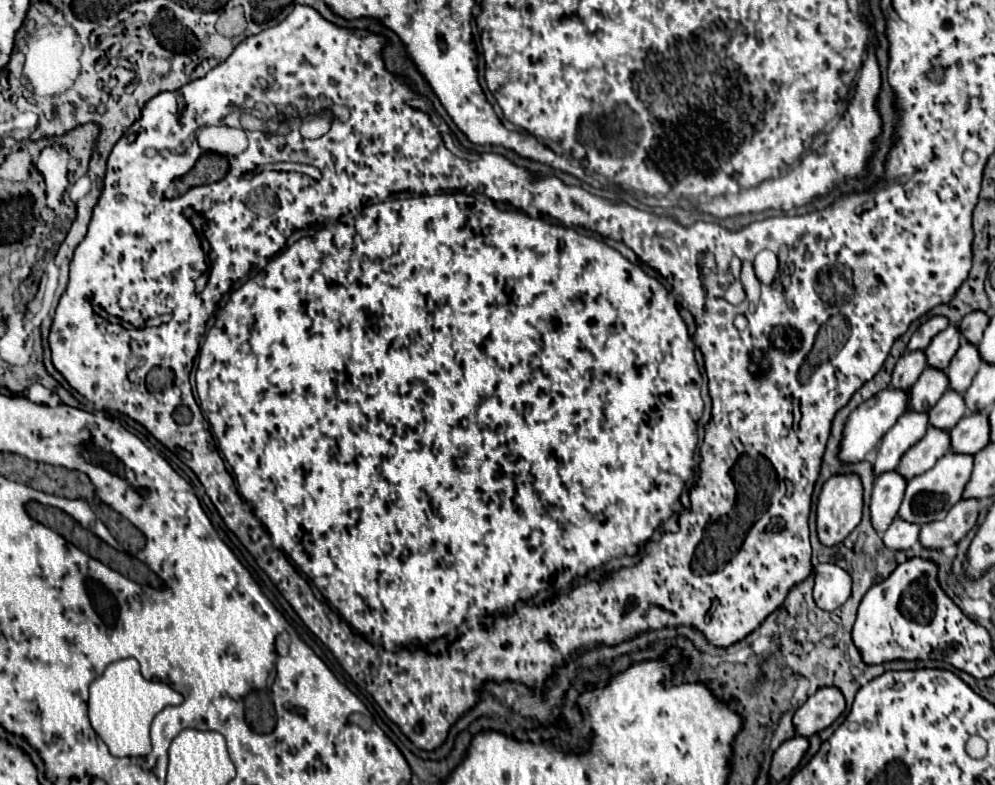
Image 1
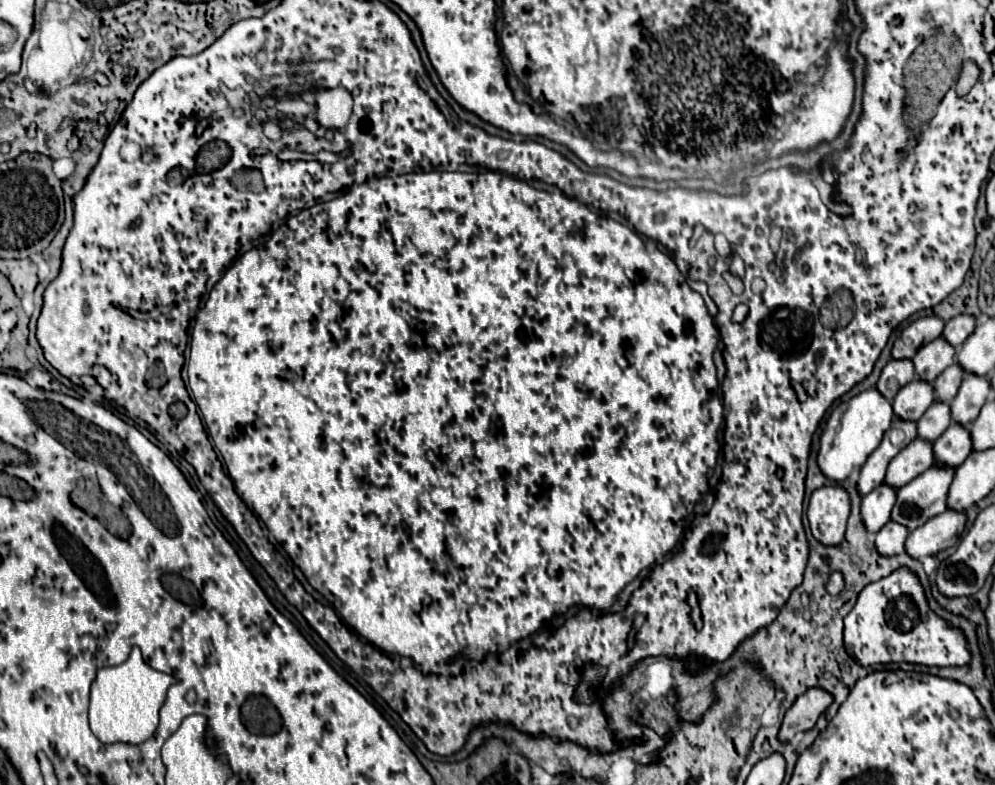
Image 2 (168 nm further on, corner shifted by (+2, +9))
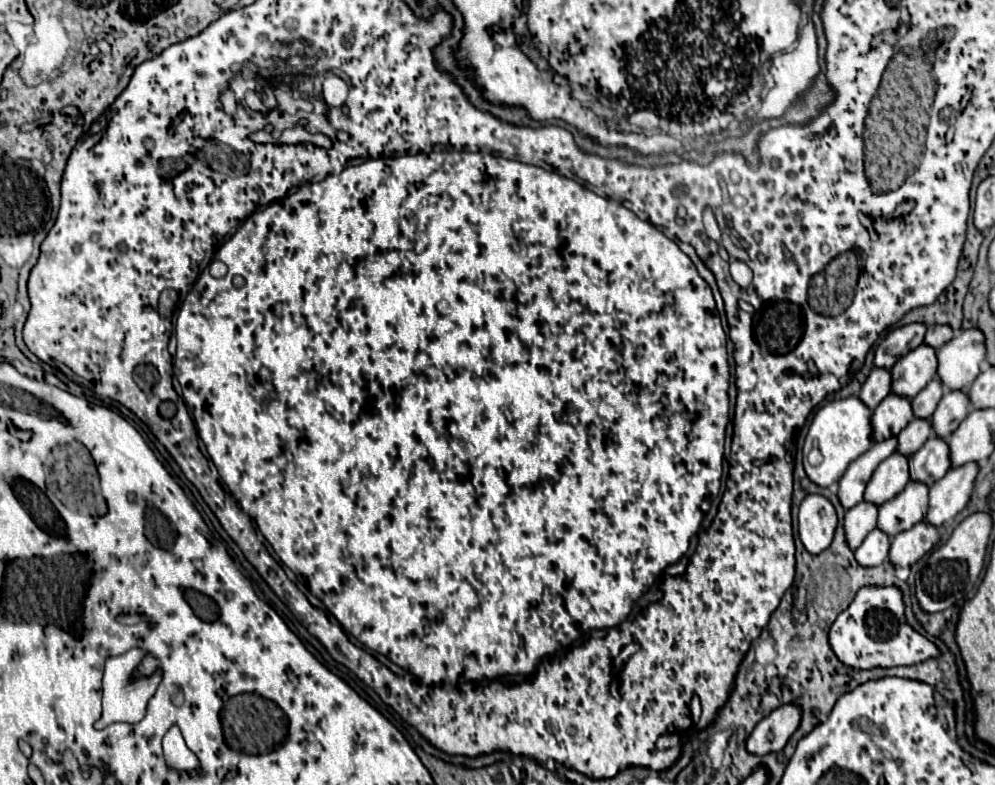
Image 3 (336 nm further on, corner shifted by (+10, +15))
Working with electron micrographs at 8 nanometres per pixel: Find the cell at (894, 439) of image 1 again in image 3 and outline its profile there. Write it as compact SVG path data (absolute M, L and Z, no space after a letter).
M896 437L872 443L872 447L864 455L860 455L856 461L850 463L850 467L846 469L846 473L840 479L840 489L838 489L838 497L840 497L840 503L844 509L850 509L862 501L866 483L870 481L874 469L892 451L896 451Z

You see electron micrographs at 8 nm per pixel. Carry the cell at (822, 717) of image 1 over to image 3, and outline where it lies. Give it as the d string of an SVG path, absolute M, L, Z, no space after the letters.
M786 703L764 717L746 741L746 749L756 755L780 751L788 743L790 735L798 729L802 709L796 703Z

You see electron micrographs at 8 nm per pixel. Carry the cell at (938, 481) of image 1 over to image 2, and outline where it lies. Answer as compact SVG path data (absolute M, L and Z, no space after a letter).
M930 467L908 485L896 491L896 505L892 521L908 527L910 531L924 525L928 519L946 511L946 495L952 483L954 469Z

